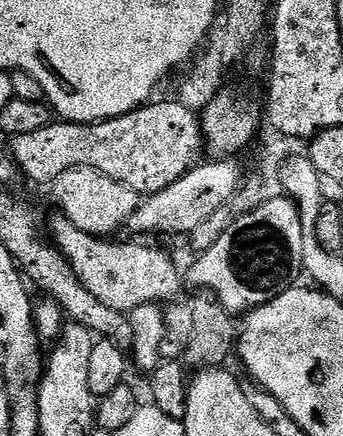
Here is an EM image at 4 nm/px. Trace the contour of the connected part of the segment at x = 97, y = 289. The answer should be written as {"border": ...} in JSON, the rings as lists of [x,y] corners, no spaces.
{"border":[[[55,215],[55,219],[48,223],[48,227],[50,225],[54,230],[54,246],[69,261],[84,288],[109,308],[129,313],[140,305],[162,305],[165,299],[176,298],[181,287],[184,287],[183,272],[178,272],[177,265],[160,248],[145,247],[142,241],[110,243],[114,241],[76,229],[67,215]]]}

